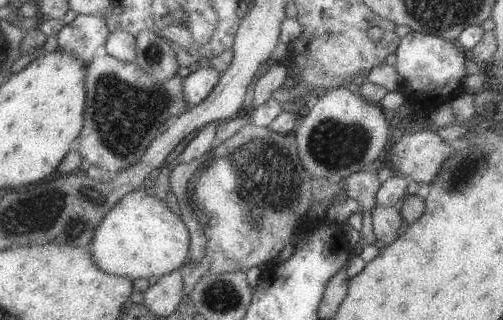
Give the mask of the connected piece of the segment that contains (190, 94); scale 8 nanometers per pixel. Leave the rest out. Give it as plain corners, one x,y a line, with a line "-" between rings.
198,67
194,72
182,78
182,96
184,96
186,106
193,107
202,102
218,82
218,77
219,72
212,67

